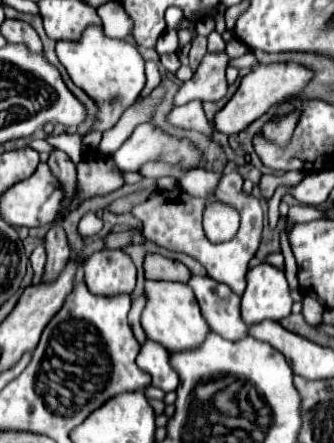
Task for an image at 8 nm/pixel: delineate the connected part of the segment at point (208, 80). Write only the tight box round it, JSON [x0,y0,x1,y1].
[174,52,228,106]

